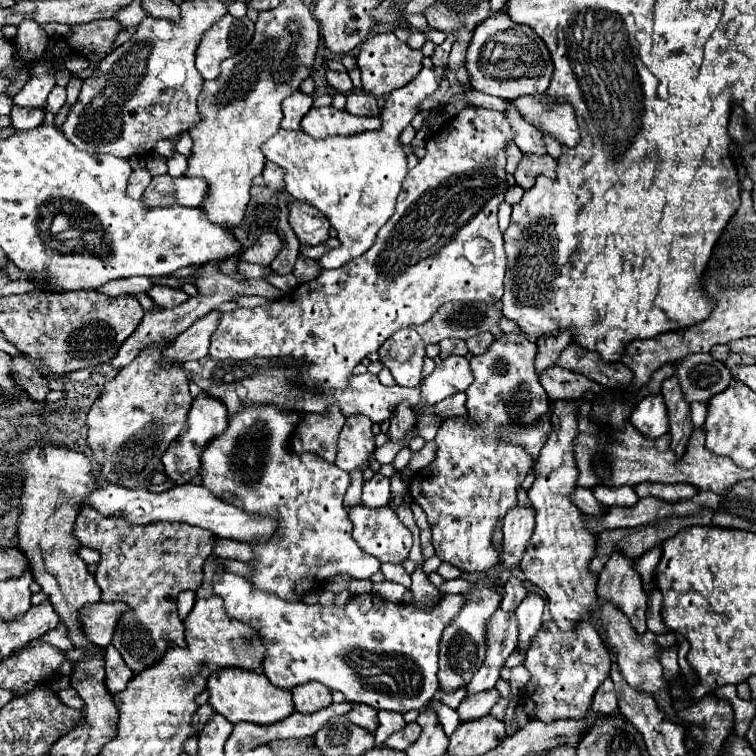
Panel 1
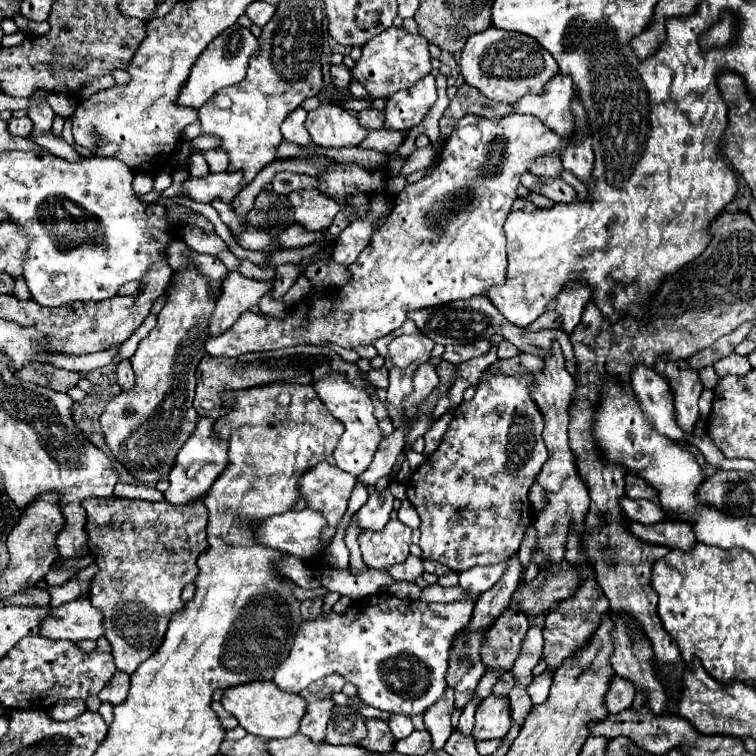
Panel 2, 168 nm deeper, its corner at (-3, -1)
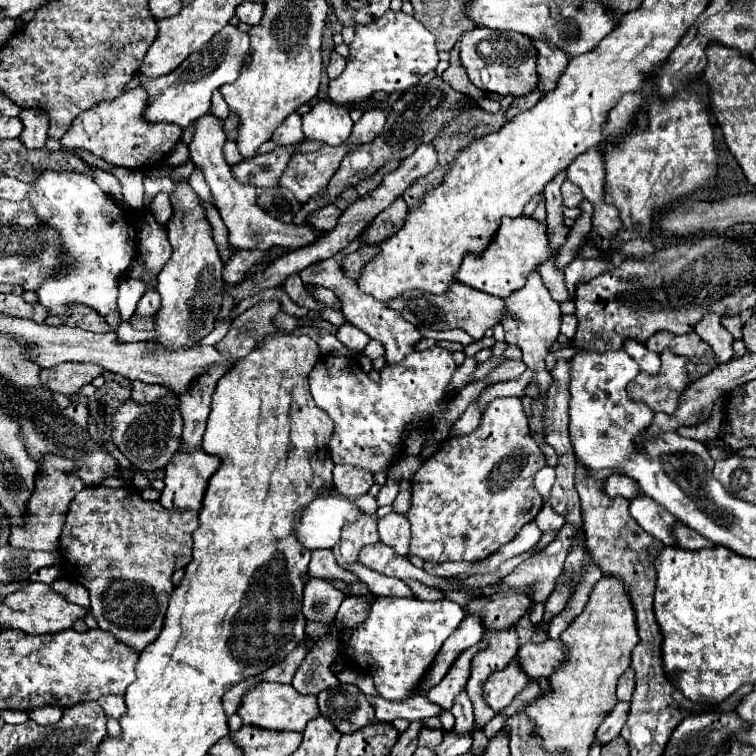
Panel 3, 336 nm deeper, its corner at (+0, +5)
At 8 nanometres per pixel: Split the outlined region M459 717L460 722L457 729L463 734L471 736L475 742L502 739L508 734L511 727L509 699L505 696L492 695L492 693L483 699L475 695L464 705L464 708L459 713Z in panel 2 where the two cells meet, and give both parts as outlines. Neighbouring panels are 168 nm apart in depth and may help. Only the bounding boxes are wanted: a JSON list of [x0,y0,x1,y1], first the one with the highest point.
[[471,694,511,742],[457,695,483,736]]

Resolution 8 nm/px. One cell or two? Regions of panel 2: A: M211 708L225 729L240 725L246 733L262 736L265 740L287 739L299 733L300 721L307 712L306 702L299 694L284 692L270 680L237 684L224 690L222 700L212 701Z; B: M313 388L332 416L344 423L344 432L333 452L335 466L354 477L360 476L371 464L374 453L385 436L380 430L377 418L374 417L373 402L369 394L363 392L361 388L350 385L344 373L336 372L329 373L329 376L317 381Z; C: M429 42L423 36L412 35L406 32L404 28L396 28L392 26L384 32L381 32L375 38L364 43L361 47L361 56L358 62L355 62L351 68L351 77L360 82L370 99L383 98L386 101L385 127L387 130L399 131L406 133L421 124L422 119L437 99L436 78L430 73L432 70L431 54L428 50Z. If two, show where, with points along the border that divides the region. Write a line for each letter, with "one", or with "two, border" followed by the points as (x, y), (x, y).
A: two, border (220, 701), (230, 713), (238, 724)
B: one
C: two, border (430, 74), (428, 73), (420, 77), (410, 86), (395, 91), (385, 100)

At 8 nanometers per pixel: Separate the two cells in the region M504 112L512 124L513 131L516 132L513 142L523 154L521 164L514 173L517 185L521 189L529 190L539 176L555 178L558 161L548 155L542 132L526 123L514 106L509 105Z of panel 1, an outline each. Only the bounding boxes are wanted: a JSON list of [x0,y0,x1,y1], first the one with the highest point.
[[504,105,548,158],[514,154,558,190]]

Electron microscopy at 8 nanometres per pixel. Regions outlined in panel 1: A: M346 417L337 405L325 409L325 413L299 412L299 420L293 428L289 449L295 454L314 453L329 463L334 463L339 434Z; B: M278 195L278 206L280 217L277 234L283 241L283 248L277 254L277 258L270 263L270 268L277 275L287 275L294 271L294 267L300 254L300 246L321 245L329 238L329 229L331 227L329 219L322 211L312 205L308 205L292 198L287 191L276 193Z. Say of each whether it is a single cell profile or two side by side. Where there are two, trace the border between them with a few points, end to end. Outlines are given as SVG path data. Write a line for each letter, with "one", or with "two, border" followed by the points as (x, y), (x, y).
A: one
B: two, border (290, 196), (286, 201), (288, 225), (300, 245)

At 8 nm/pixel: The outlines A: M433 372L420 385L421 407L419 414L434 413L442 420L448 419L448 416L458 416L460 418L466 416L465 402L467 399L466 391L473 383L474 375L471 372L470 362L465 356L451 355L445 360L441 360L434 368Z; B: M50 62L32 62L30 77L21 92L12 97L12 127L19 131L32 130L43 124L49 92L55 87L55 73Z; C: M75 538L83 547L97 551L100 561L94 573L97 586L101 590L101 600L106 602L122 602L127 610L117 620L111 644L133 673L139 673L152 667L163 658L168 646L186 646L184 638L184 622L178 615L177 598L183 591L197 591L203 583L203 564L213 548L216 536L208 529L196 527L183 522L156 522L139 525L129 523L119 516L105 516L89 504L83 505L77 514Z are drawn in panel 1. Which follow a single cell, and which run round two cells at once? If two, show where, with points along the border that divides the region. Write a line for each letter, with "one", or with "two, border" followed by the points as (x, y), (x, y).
A: two, border (463, 391), (458, 390), (435, 405), (421, 406)
B: two, border (14, 105), (29, 107), (43, 110)
C: one

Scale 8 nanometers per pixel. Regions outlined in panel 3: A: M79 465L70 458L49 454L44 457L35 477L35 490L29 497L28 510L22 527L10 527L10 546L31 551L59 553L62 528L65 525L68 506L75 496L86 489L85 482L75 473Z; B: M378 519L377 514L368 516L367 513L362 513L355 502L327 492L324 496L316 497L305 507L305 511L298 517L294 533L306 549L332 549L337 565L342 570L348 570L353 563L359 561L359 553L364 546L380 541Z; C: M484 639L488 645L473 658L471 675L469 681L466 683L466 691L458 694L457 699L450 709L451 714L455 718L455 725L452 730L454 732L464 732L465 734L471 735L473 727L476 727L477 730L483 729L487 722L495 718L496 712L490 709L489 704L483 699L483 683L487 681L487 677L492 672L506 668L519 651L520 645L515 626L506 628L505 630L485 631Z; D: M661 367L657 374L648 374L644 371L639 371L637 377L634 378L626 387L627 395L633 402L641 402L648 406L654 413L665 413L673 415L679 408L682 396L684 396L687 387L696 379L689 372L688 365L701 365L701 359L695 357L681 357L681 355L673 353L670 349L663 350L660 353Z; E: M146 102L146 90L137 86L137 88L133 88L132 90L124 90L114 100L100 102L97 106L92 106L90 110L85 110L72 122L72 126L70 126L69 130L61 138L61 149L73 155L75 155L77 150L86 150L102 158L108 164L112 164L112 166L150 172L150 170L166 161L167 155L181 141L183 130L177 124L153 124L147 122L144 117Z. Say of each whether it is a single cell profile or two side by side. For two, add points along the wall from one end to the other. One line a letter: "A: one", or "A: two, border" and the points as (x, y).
A: one
B: two, border (362, 513), (356, 521), (347, 524), (341, 530), (340, 537), (332, 549)
C: two, border (466, 690), (466, 695), (473, 709), (474, 726)
D: one
E: one

